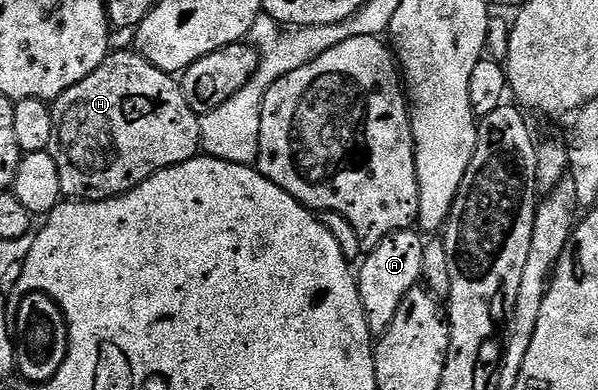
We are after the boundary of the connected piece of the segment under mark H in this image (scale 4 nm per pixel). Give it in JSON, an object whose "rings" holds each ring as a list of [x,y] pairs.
{"rings":[[[133,50],[110,51],[96,70],[58,96],[51,107],[53,129],[49,153],[55,158],[55,166],[59,166],[62,197],[71,200],[109,200],[112,196],[124,196],[156,172],[194,159],[201,148],[201,122],[191,106],[187,106],[180,83]]]}

